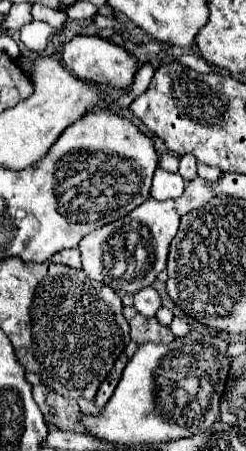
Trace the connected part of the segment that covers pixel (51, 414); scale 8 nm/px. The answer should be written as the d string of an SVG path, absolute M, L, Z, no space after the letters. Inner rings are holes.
M34 385L32 387L34 391L34 401L38 403L40 411L44 413L44 419L58 427L58 429L64 429L64 431L76 431L76 433L82 433L82 429L78 427L78 403L76 401L70 401L58 393L52 393L46 385Z

